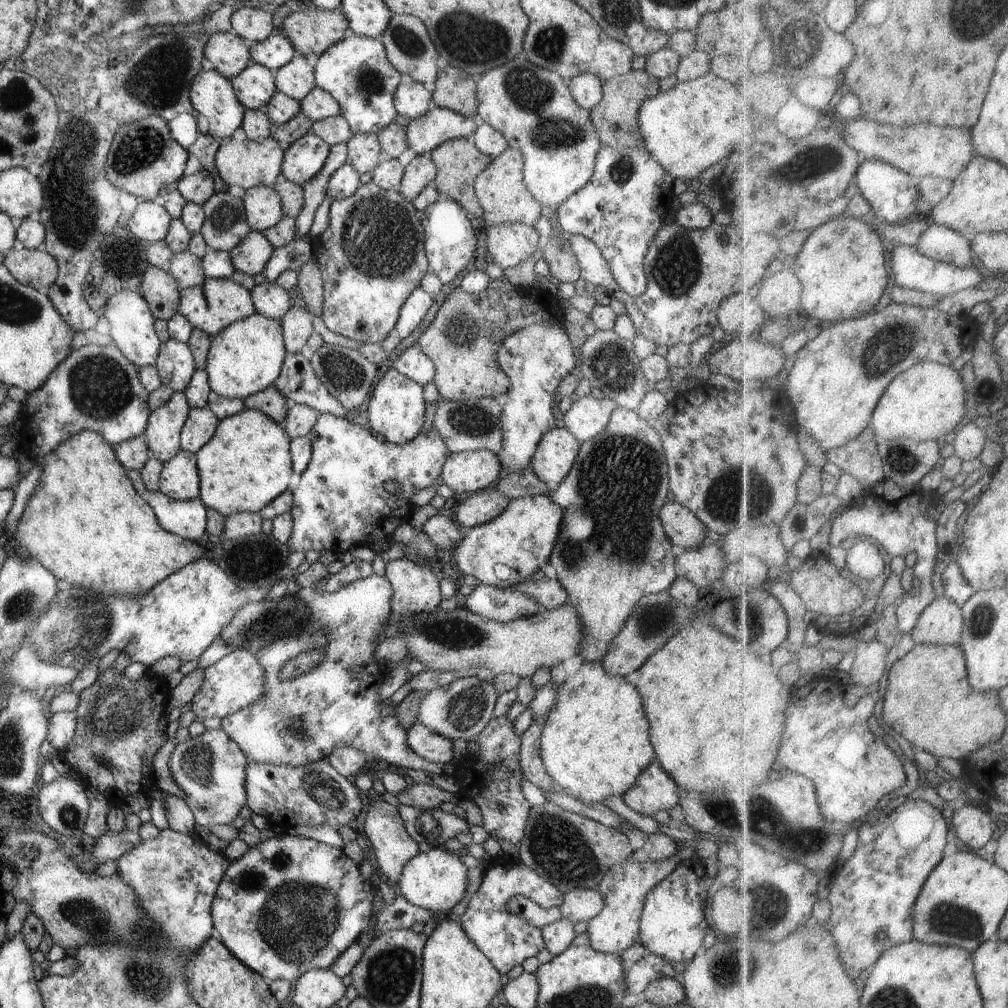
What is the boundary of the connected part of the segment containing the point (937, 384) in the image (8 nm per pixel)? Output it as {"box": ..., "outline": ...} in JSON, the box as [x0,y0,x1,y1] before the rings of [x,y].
{"box":[873,361,968,442],"outline":[[[926,361],[897,376],[874,415],[873,430],[877,442],[896,438],[938,440],[952,431],[957,432],[968,412],[966,386],[959,371],[951,365]]]}

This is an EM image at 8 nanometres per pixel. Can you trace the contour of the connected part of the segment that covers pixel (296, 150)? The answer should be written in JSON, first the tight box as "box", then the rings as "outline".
{"box":[282,133,330,186],"outline":[[[315,133],[304,134],[284,151],[282,176],[303,186],[320,172],[329,156],[330,147]]]}

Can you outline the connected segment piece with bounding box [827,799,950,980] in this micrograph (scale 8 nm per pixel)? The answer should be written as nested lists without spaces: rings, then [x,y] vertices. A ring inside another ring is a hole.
[[[909,799],[892,812],[882,823],[870,820],[860,828],[857,851],[845,862],[833,883],[829,902],[832,916],[827,927],[834,932],[843,953],[844,964],[852,978],[860,978],[864,970],[873,970],[878,960],[891,948],[902,943],[912,942],[915,935],[915,906],[931,874],[943,863],[944,850],[950,840],[950,824],[938,806],[922,799]]]

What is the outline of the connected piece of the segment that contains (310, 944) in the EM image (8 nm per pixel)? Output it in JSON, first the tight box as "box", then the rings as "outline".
{"box":[211,832,379,982],"outline":[[[283,832],[260,844],[254,844],[242,858],[231,860],[224,878],[220,880],[216,896],[211,904],[211,915],[214,928],[220,934],[220,942],[238,959],[242,964],[260,974],[269,982],[276,979],[284,979],[288,982],[295,982],[305,972],[312,969],[330,969],[334,966],[336,959],[352,944],[356,943],[359,937],[367,931],[372,931],[379,894],[376,888],[376,880],[364,879],[360,874],[360,867],[343,849],[333,847],[326,843],[310,838],[300,838],[298,834]]]}

